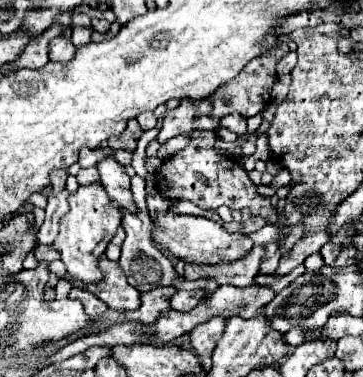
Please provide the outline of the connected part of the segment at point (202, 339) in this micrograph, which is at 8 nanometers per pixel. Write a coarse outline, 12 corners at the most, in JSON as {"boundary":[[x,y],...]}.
{"boundary":[[214,316],[190,332],[199,361],[208,360],[226,320]]}

